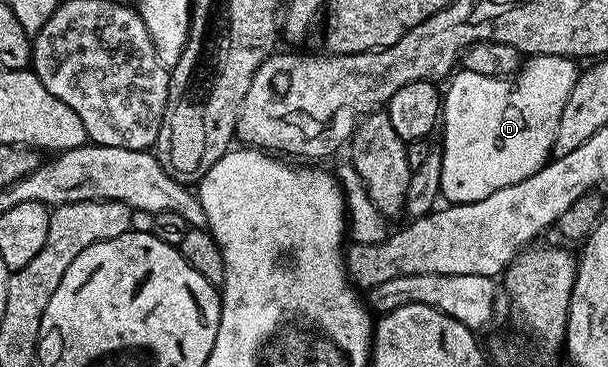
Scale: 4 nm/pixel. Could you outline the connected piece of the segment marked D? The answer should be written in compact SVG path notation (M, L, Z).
M532 55L521 64L513 81L465 69L459 70L459 75L455 74L449 80L450 88L446 95L444 91L440 103L442 172L438 175L438 183L442 186L442 195L447 204L475 203L488 197L494 190L510 186L545 166L552 155L560 113L580 74L579 68L574 67L577 67L575 60L562 55Z

